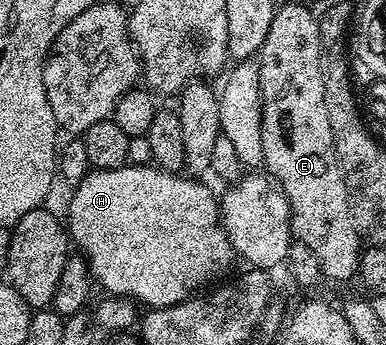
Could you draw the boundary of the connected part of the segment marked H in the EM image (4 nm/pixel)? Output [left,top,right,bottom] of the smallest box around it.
[68,163,236,309]

